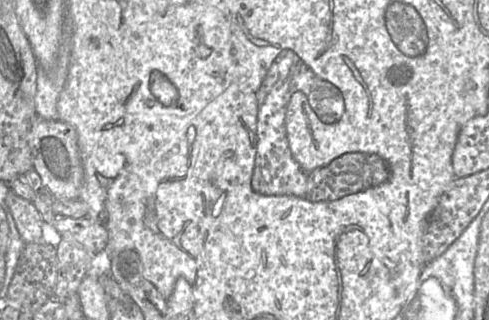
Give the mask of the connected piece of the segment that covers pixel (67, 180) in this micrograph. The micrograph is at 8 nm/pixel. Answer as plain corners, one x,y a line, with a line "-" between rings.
37,118
28,134
33,168
42,183
58,199
79,199
84,179
84,169
75,128
61,120

